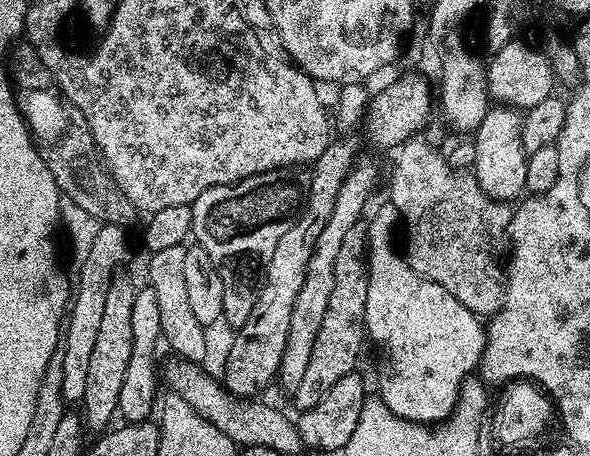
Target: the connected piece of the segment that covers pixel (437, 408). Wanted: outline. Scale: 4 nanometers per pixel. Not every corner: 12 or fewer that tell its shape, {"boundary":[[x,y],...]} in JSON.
{"boundary":[[368,220],[377,395],[431,426],[482,363],[486,329]]}

